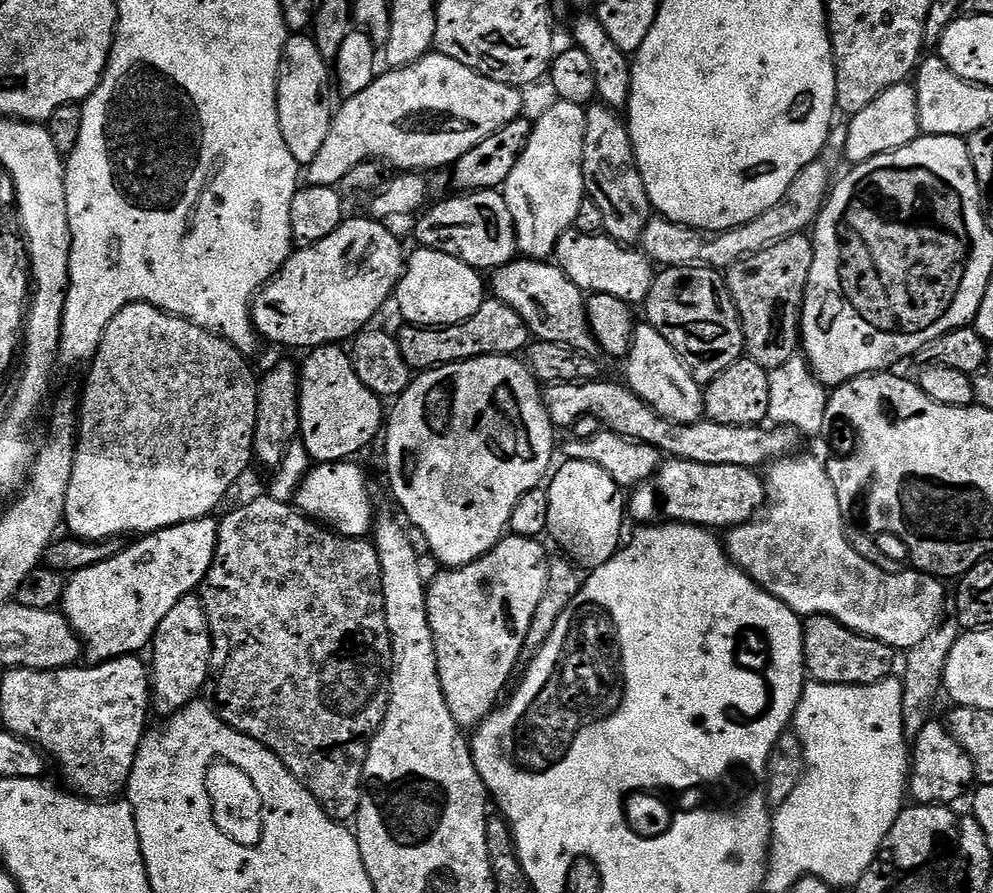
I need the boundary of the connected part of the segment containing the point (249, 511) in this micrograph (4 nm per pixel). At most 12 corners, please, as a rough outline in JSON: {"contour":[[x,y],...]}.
{"contour":[[264,494],[198,589],[214,707],[337,822],[388,712],[376,545]]}

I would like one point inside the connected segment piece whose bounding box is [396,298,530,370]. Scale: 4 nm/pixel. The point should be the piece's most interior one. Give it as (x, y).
(495, 331)

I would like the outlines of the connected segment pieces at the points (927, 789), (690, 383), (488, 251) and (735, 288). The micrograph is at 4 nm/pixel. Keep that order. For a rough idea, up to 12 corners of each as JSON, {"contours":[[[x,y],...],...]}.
{"contours":[[[943,723],[910,748],[916,804],[955,805],[974,784],[972,759]],[[637,323],[627,387],[662,418],[695,424],[701,384],[652,324]],[[503,191],[440,200],[415,243],[477,270],[517,259]],[[791,236],[726,270],[747,359],[769,370],[801,347],[814,262]]]}

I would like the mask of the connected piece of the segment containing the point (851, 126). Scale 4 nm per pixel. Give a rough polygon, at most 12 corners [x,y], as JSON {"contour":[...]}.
{"contour":[[890,86],[847,121],[855,166],[921,135],[918,94]]}

